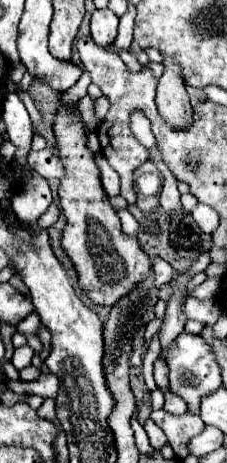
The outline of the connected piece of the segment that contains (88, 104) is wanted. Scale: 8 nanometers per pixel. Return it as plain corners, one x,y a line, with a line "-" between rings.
86,95
84,99
80,99
80,101
76,103
74,111
82,117
82,121
84,121
86,127
88,127
88,131
90,131
90,133
96,133
96,127
98,127
98,123
100,123
100,119
94,115
94,99
92,99
90,95

